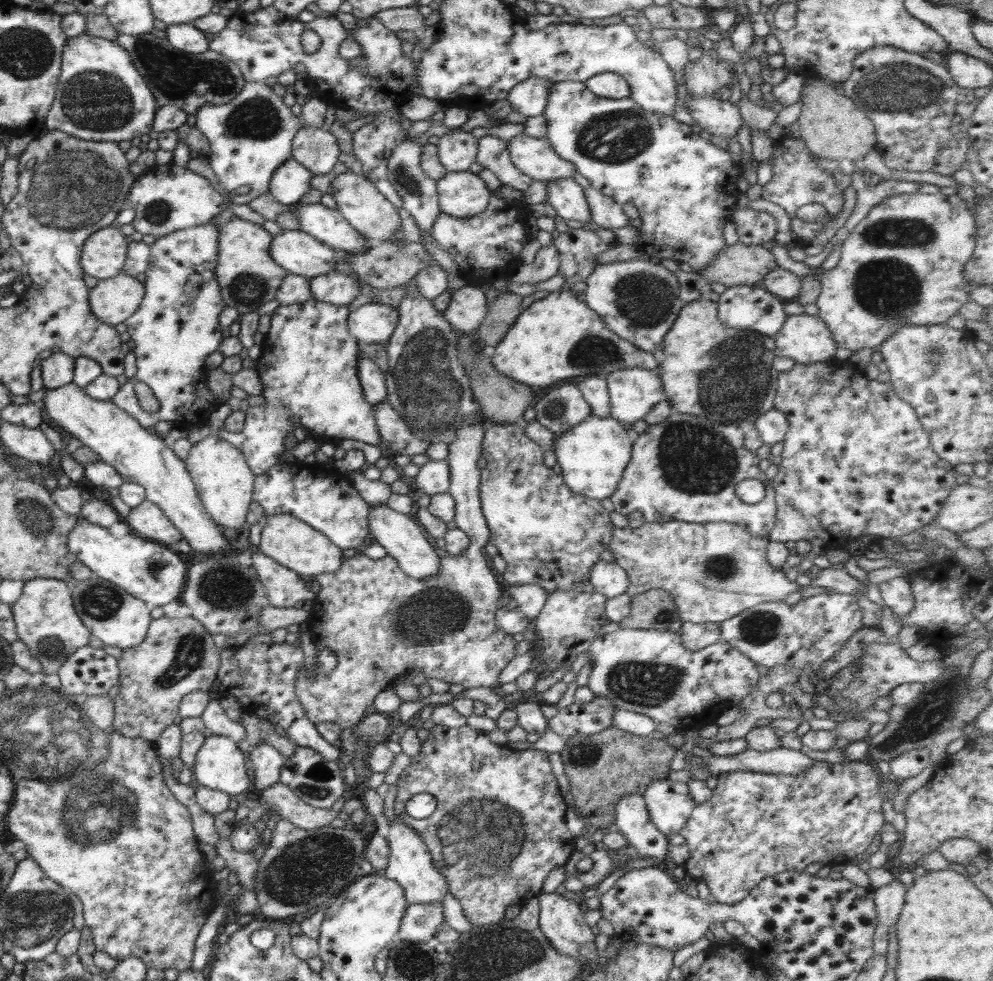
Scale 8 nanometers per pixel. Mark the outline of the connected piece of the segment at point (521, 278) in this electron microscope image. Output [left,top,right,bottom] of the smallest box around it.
[511,244,559,283]

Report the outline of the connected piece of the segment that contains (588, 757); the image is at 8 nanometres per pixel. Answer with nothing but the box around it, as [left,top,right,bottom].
[561,723,684,831]

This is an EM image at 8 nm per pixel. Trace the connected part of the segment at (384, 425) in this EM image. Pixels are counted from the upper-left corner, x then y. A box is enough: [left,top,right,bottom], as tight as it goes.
[373,400,430,459]

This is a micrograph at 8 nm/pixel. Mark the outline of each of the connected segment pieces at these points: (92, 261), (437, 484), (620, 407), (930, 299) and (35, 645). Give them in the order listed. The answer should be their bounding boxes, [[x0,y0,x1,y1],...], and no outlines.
[[80,225,128,279],[410,461,450,497],[606,368,665,424],[815,194,976,351],[11,578,92,674]]

